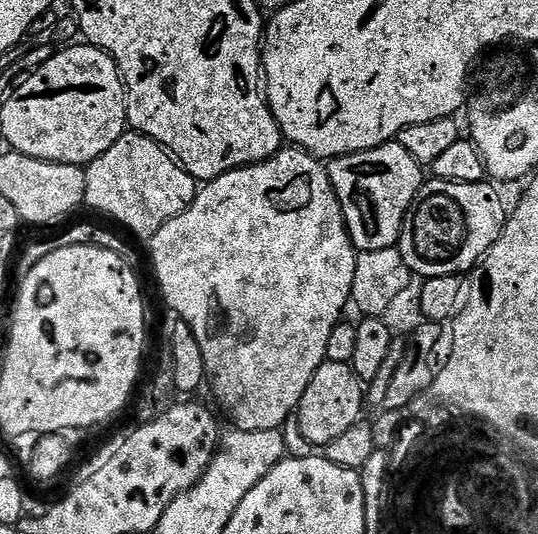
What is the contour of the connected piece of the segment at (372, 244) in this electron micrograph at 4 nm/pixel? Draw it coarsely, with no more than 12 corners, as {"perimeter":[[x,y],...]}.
{"perimeter":[[401,143],[328,160],[358,252],[397,247],[423,182]]}

